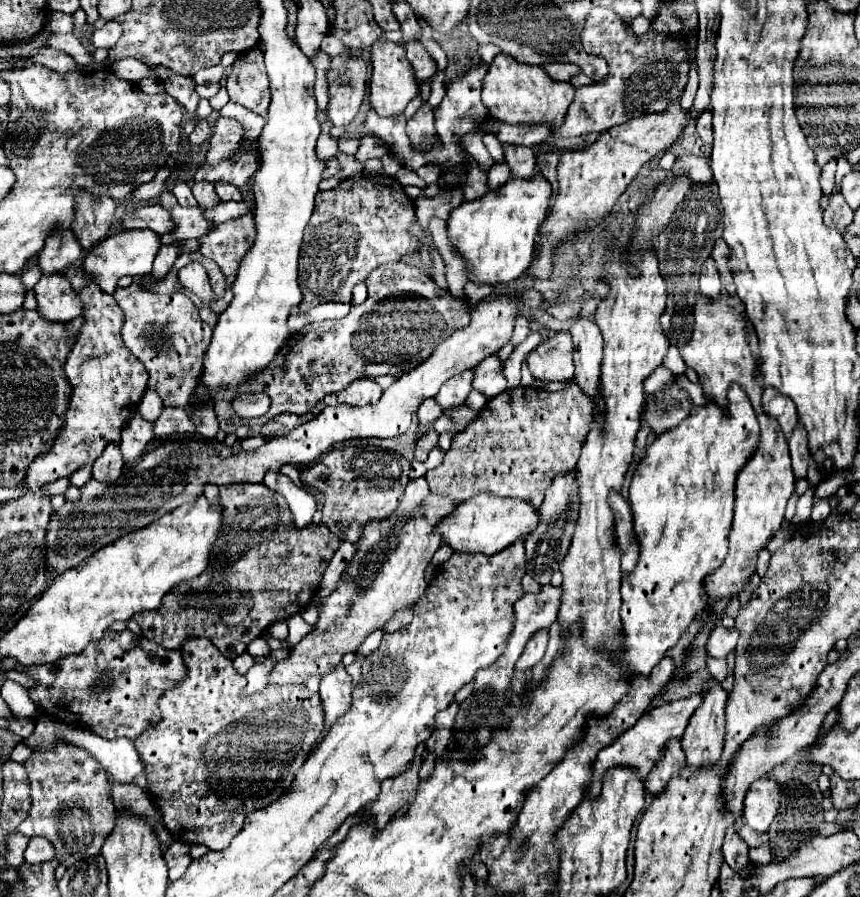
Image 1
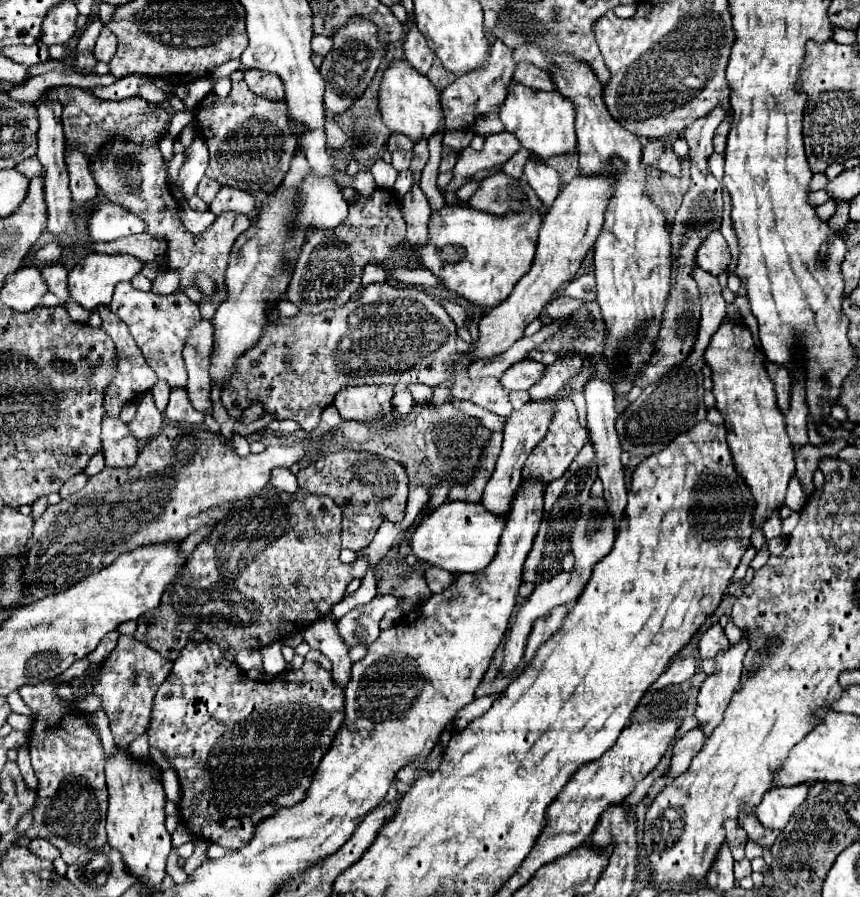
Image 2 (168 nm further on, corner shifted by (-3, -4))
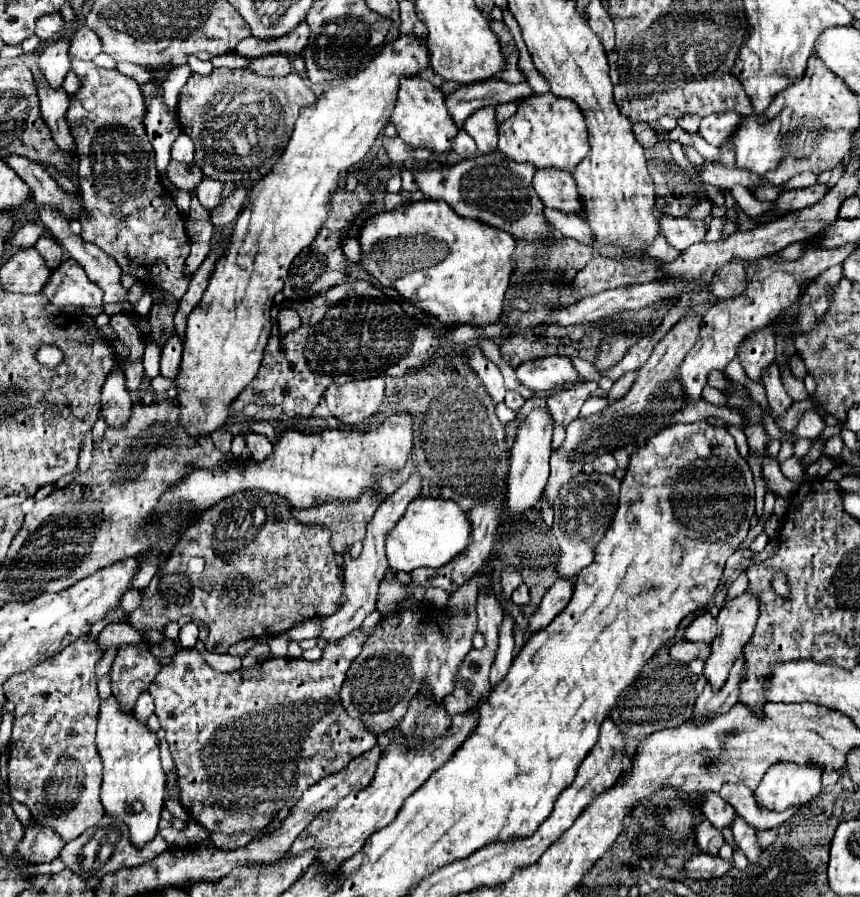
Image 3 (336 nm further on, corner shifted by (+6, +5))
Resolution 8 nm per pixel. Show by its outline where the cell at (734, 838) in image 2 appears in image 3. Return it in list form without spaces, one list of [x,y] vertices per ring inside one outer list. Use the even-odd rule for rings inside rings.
[[[707,793],[703,805],[701,805],[701,813],[705,815],[707,821],[711,821],[713,827],[717,829],[727,829],[733,825],[735,821],[735,809],[731,805],[727,805],[727,801],[723,801],[719,797],[719,793]]]

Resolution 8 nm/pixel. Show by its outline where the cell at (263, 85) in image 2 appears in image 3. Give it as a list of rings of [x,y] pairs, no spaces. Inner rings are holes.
[[[267,53],[263,57],[249,59],[247,69],[253,71],[255,75],[259,75],[259,77],[281,77],[281,75],[291,73],[291,61],[285,55]]]

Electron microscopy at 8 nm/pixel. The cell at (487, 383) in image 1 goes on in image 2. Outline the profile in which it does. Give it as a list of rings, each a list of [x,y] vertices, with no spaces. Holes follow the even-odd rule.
[[[524,360],[524,362],[518,362],[516,366],[508,368],[502,376],[500,376],[500,382],[506,390],[530,390],[540,378],[542,378],[542,372],[544,372],[544,364],[536,362],[536,360]]]

